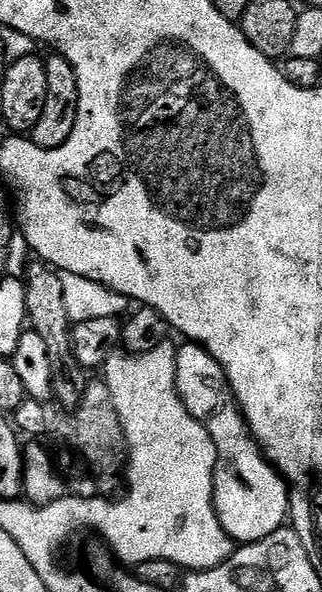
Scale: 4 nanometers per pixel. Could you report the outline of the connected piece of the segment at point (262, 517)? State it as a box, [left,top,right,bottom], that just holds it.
[176,341,290,545]

